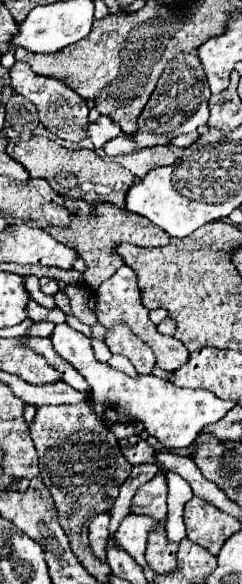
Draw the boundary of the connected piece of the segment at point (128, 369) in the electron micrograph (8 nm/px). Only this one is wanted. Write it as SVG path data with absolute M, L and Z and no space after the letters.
M112 355L112 359L108 361L114 369L118 369L118 371L124 371L126 375L134 375L134 365L126 359L126 357L122 357L122 355Z

